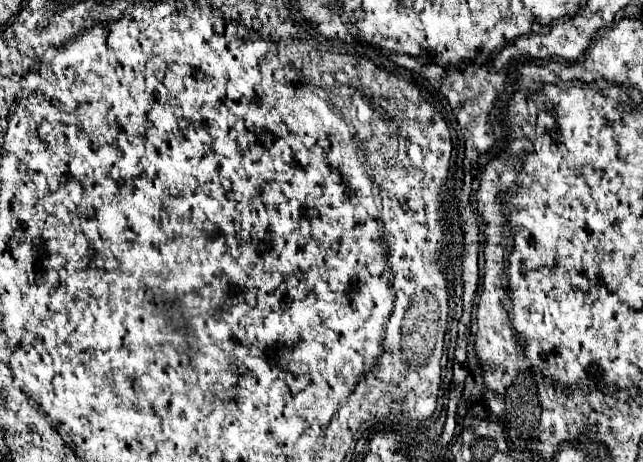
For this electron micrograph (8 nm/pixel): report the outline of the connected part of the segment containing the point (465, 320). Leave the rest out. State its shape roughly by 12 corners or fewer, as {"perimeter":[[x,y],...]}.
{"perimeter":[[478,242],[462,256],[464,314],[468,328],[472,300],[478,290]]}

